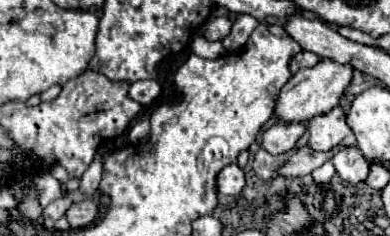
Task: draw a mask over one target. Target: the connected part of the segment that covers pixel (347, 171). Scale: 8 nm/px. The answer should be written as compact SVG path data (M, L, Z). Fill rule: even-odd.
M357 146L341 148L339 152L333 154L331 162L333 162L337 174L351 184L363 182L369 176L369 162L365 160L365 156L361 154L361 150Z

